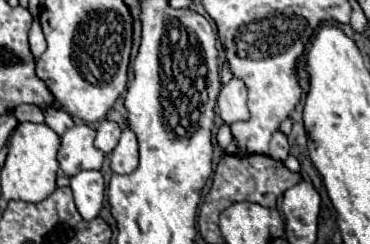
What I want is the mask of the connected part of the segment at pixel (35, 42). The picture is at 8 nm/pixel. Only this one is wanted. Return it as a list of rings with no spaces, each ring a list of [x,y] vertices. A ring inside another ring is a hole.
[[[34,20],[32,28],[30,28],[30,48],[32,48],[32,54],[36,58],[46,50],[46,38],[42,34],[42,28],[40,28],[38,20]]]

